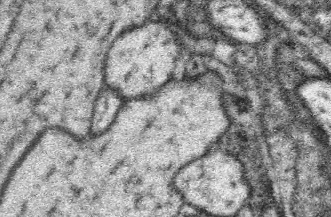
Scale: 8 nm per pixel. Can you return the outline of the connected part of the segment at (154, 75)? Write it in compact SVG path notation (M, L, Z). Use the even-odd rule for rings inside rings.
M147 20L143 26L135 26L131 30L125 30L111 46L107 54L107 66L105 66L105 84L119 90L123 98L127 94L145 94L147 90L155 90L155 86L161 86L171 78L175 60L179 54L177 38L167 28L167 20Z

